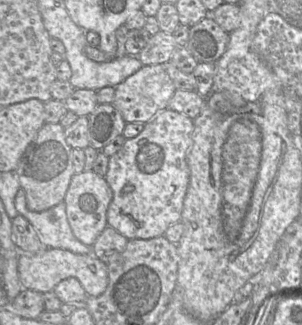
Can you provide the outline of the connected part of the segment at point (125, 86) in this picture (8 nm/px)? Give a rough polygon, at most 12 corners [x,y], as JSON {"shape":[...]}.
{"shape":[[144,65],[115,87],[126,123],[168,109],[176,88],[163,65]]}

